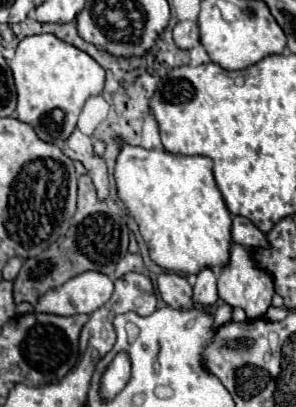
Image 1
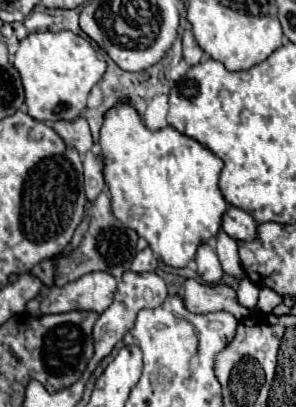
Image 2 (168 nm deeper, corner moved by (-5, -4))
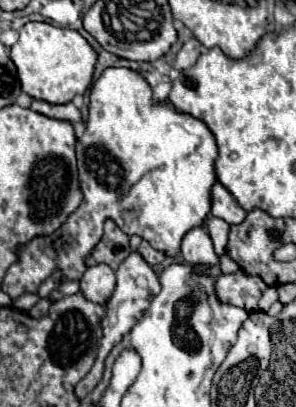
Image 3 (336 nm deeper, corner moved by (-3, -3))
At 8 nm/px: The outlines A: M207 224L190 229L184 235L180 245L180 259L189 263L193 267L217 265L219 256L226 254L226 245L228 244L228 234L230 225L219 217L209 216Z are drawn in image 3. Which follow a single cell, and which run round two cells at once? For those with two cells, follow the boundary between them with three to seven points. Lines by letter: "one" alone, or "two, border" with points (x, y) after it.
A: two, border (206, 225), (213, 251), (218, 256)

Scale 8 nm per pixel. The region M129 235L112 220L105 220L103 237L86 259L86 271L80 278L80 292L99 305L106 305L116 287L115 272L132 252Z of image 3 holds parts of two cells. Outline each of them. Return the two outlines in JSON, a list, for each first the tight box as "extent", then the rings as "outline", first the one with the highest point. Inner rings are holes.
[{"extent":[86,220,132,272],"outline":[[[105,220],[103,237],[86,259],[86,266],[105,263],[116,272],[120,263],[132,252],[130,248],[129,235],[120,230],[112,220]]]},{"extent":[79,263,116,306],"outline":[[[105,263],[87,267],[79,281],[80,292],[93,303],[103,306],[116,287],[115,271]]]}]

